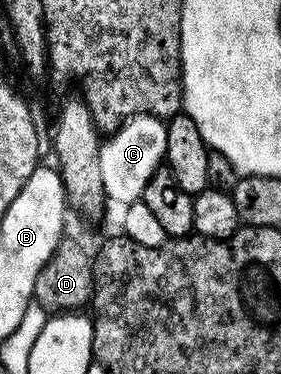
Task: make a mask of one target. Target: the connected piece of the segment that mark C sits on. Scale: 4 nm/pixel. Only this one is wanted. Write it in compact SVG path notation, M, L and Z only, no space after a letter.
M134 116L114 133L105 138L100 145L99 167L105 198L109 202L127 207L144 196L146 183L163 164L166 151L167 124L154 116Z

